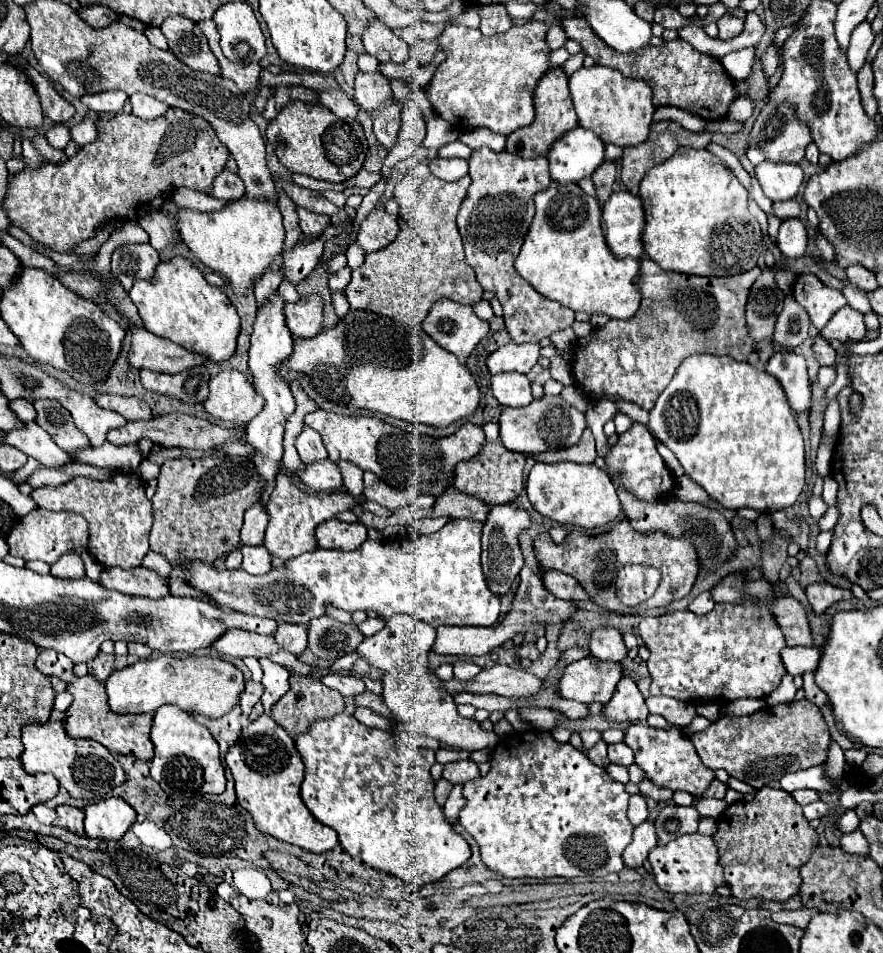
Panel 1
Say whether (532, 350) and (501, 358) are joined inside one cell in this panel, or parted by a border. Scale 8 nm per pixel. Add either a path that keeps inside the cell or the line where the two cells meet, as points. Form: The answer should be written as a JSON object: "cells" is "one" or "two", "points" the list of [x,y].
{"cells":"one","points":[[518,358]]}

